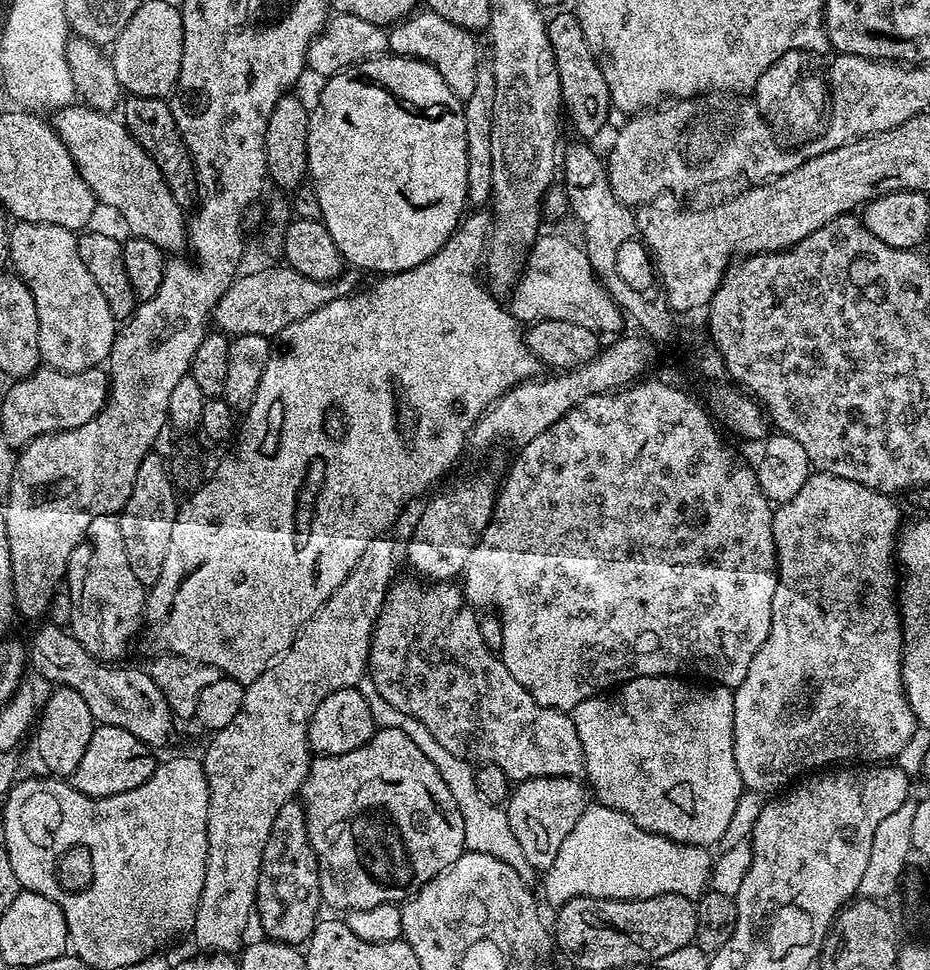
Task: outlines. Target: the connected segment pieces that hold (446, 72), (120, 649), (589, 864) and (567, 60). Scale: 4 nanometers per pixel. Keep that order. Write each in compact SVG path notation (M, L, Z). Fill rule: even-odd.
M427 10L413 12L400 23L391 25L387 29L387 33L388 52L391 55L410 56L413 60L421 60L434 66L434 70L438 70L438 74L442 74L442 82L446 82L446 86L450 86L450 90L454 90L454 94L462 101L468 100L470 94L474 94L474 81L478 79L478 66L482 63L482 56L480 56L479 46L476 45L477 37L473 33L467 32L462 26L454 26L454 22L442 18L442 14Z
M115 515L93 516L84 541L70 554L66 589L72 599L72 625L70 631L84 649L95 660L101 662L120 662L128 652L132 639L139 637L144 624L145 585L138 582L130 558L126 556L126 542L122 542L122 530Z
M592 802L582 818L574 822L574 830L566 834L554 866L543 873L544 896L553 906L579 896L599 900L645 900L662 894L699 898L712 879L714 856L710 853L708 848L676 844L665 836L655 836L639 828L626 814Z
M557 11L556 17L548 20L548 37L550 46L556 55L556 69L560 83L560 98L566 120L572 123L579 139L592 142L603 128L609 127L608 115L614 111L610 98L610 86L606 86L606 78L602 78L602 70L598 70L598 62L590 50L590 42L586 42L586 30L582 30L582 22L578 22L575 11Z

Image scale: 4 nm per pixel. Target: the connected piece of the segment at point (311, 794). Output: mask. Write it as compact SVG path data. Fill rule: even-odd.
M377 728L376 733L365 744L358 746L358 750L350 750L346 754L337 756L317 755L308 766L308 777L304 780L302 789L302 803L306 814L306 826L310 834L310 844L314 846L314 854L318 858L320 867L321 901L327 907L329 904L332 908L341 908L341 913L344 914L382 906L383 903L399 905L401 902L411 900L416 891L429 884L439 872L446 870L454 862L458 862L458 858L466 851L462 813L458 811L458 802L454 802L454 794L450 794L446 782L442 782L442 774L438 774L434 762L430 762L430 758L426 758L426 754L422 754L422 750L418 750L418 746L414 746L414 742L410 742L410 738L402 734L402 730Z

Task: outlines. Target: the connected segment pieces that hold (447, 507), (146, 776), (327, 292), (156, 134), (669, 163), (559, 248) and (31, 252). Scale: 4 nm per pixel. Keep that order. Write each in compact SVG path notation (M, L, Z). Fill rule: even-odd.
M472 476L469 480L460 480L440 492L420 512L420 521L408 540L408 564L428 582L452 582L463 573L470 562L470 554L480 540L480 535L492 520L492 511L496 508L498 480L492 476Z
M101 724L93 727L90 746L86 746L86 754L82 754L82 759L78 761L78 770L72 772L70 783L73 788L77 788L79 792L91 796L94 800L107 800L114 794L134 790L138 786L142 786L142 782L149 780L158 763L157 757L154 758L152 755L154 755L153 749L138 738L134 738L134 734L130 734L130 730Z
M287 266L260 268L233 280L226 294L217 300L210 318L215 329L228 336L258 334L275 338L286 326L306 318L306 314L314 314L314 310L322 310L322 306L352 295L361 287L360 276L359 271L345 270L333 280L315 280Z
M129 95L123 101L123 108L122 119L128 132L136 139L138 146L142 146L142 150L146 150L146 154L152 156L154 166L158 166L158 170L162 174L166 186L174 194L174 198L181 206L195 205L198 200L196 167L192 161L192 155L188 152L188 147L184 145L182 134L174 122L171 103L167 99L158 97Z
M705 94L702 96L690 96L687 100L673 99L671 102L661 103L659 106L633 115L631 118L625 119L624 123L619 125L616 141L612 144L608 156L606 152L606 169L608 171L608 182L614 194L622 203L629 206L648 206L653 203L655 196L660 196L664 191L677 192L678 195L692 196L699 188L712 188L715 184L728 184L731 180L745 180L745 185L762 184L769 180L773 180L776 176L781 176L787 172L793 172L800 164L801 158L792 153L789 148L783 148L773 138L773 129L764 128L766 123L765 117L762 115L761 107L754 101L748 100L752 98L737 98L732 94Z
M541 235L536 244L528 251L528 260L520 281L511 289L512 304L510 311L517 321L535 322L538 320L557 320L558 322L575 322L586 326L591 332L619 333L626 321L625 313L611 294L604 289L597 275L593 272L588 255L583 247L564 236Z
M34 222L13 223L8 234L11 267L26 282L38 310L38 350L41 361L59 372L81 372L101 367L107 361L118 331L118 322L114 314L110 314L110 306L106 306L106 297L102 290L98 290L90 270L86 270L82 254L78 254L76 238L77 233L73 229Z

